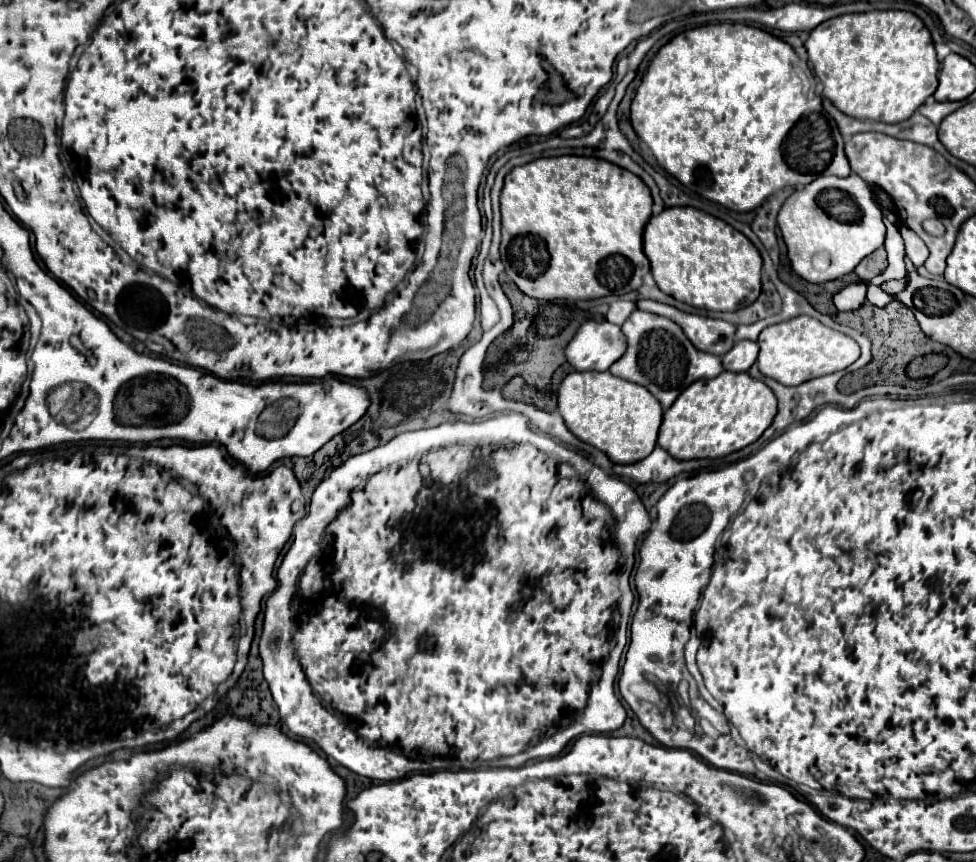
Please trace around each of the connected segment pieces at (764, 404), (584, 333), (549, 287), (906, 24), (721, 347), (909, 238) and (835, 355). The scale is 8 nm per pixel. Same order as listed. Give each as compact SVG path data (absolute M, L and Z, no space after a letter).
M722 372L712 380L698 380L664 412L658 446L676 460L722 458L758 440L776 416L776 396L746 372Z
M586 322L566 348L567 362L576 371L607 371L626 350L620 326L610 322Z
M556 156L556 158L540 158L524 166L516 166L504 180L502 198L500 198L500 210L502 210L502 242L500 242L500 256L502 264L506 268L508 278L530 298L542 298L542 300L592 300L602 298L610 294L628 294L632 290L638 290L642 286L642 278L650 272L648 258L642 252L642 232L646 222L652 216L652 196L646 184L638 180L632 172L626 172L624 168L618 168L616 164L610 164L608 160L600 158L584 158L584 156Z
M888 10L888 12L864 12L864 14L844 14L826 24L818 24L806 40L808 60L814 66L814 74L824 86L824 96L846 116L858 120L876 122L902 122L910 118L928 96L934 94L938 86L938 60L930 32L912 12Z
M638 300L636 308L674 320L686 332L690 342L702 352L724 356L734 346L736 326L730 322L714 320L714 318L706 318L706 316L696 316L696 314L686 314L674 306L660 304L654 300Z
M900 226L900 234L904 238L906 256L910 258L914 266L922 266L928 256L927 246L917 234L910 232L910 228L906 228L906 226Z
M796 316L786 322L768 326L758 336L760 372L784 386L798 386L810 378L832 374L848 368L860 356L860 346L846 334L822 326L812 316Z

